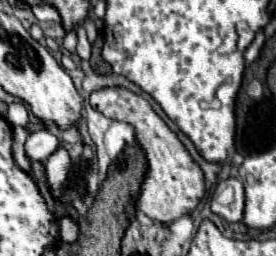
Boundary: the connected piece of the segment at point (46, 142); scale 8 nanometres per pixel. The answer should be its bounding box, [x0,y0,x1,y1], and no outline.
[26,130,58,162]

